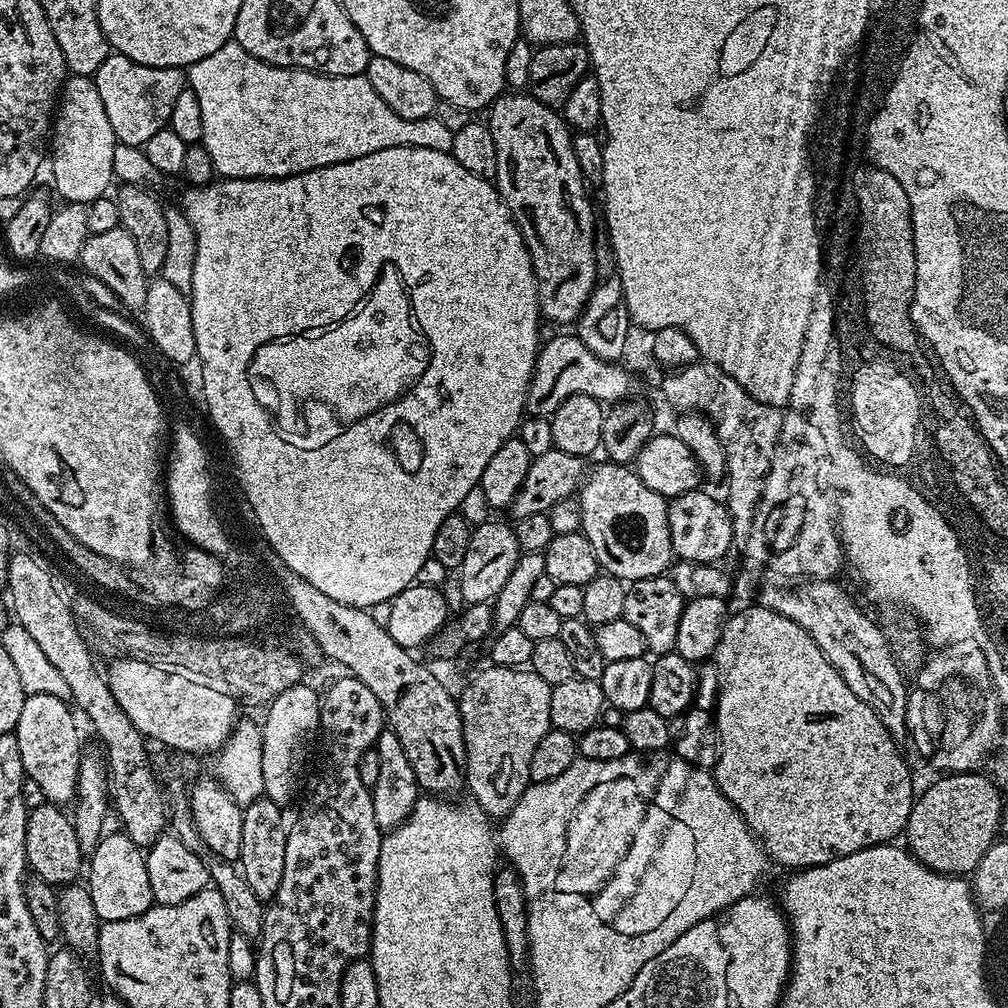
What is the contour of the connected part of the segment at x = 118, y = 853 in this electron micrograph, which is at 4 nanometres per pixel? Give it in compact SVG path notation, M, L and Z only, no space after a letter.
M122 830L104 834L86 864L86 887L102 922L134 918L154 907L150 874L146 874L145 853Z

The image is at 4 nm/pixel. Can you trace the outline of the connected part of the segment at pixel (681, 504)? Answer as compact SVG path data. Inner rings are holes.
M700 488L668 500L668 521L672 555L676 560L695 564L716 564L734 548L734 521L723 499L715 500Z

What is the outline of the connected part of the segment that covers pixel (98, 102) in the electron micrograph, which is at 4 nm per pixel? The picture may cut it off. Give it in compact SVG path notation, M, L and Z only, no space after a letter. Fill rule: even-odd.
M69 75L58 97L50 142L52 178L63 201L89 204L109 191L108 186L113 185L115 179L113 164L117 143L95 79Z

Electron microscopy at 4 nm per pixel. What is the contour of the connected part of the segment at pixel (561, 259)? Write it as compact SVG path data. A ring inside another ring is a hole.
M505 91L499 98L490 105L492 117L487 125L490 134L494 134L494 145L498 150L498 170L494 177L496 189L500 191L500 196L504 199L504 205L510 210L513 222L520 228L522 238L528 247L528 253L532 259L532 269L536 275L536 285L538 286L538 298L540 299L540 314L545 321L553 320L556 324L570 325L577 319L588 301L588 297L596 288L598 275L596 276L596 224L598 228L598 216L592 213L592 204L588 201L588 192L584 189L584 176L580 173L580 160L576 157L576 148L572 145L573 133L567 124L564 123L563 115L555 108L547 108L542 102L538 102L527 91L511 92Z

